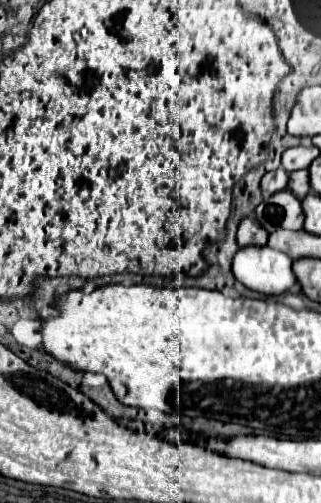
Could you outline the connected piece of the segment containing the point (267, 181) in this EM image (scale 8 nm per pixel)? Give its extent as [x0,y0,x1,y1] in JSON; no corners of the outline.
[260,167,288,195]

